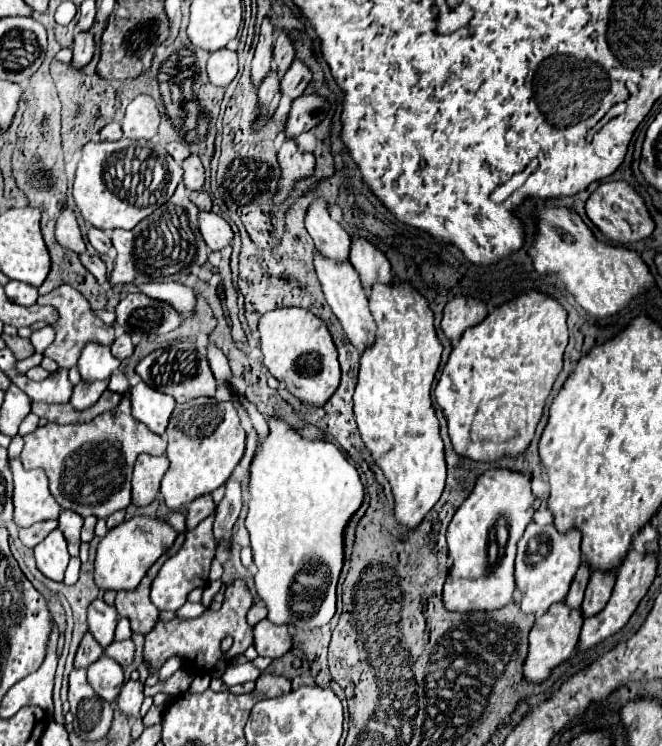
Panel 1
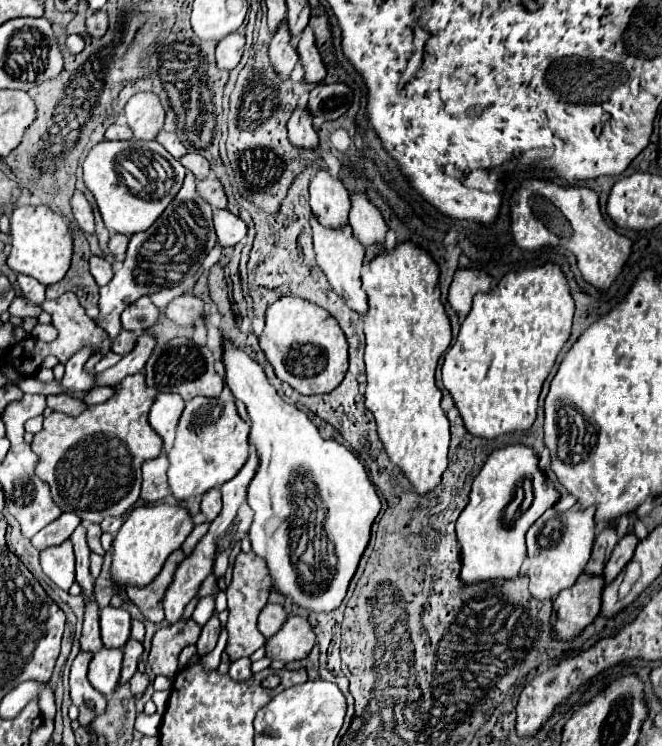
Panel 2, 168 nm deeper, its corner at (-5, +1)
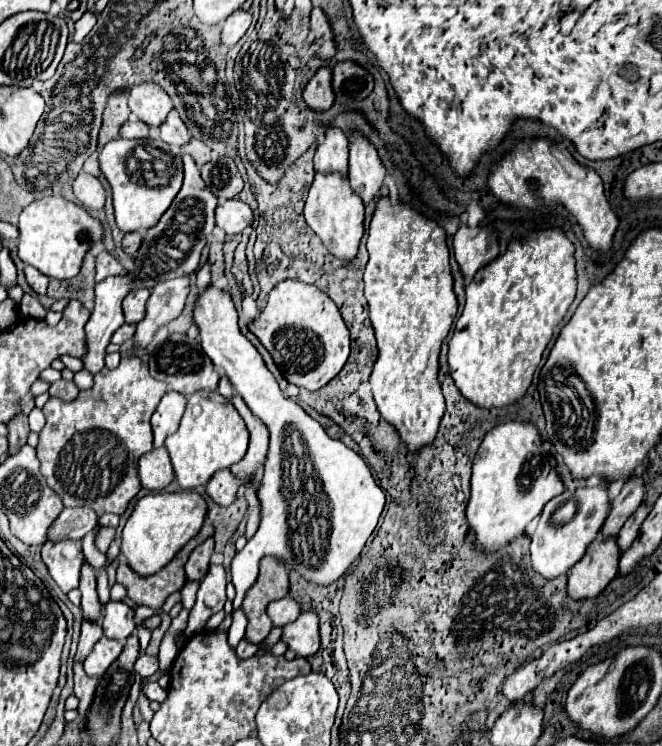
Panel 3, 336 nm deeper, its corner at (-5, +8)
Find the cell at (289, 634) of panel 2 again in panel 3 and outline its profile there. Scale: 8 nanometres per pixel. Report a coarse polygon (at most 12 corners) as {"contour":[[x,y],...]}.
{"contour":[[303,611],[281,637],[299,657],[319,651],[319,617]]}

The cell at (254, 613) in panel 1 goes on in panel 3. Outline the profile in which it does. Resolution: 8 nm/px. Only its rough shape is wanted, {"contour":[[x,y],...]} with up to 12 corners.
{"contour":[[287,595],[271,603],[275,627],[295,621],[301,615],[301,603]]}

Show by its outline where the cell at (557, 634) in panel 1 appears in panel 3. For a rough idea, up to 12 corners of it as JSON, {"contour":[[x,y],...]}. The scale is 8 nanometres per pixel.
{"contour":[[617,537],[597,539],[571,567],[573,599],[597,597],[617,575]]}

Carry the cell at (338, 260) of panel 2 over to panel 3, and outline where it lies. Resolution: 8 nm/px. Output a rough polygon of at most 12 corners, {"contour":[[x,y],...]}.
{"contour":[[315,173],[305,221],[327,251],[353,259],[363,199],[341,173]]}

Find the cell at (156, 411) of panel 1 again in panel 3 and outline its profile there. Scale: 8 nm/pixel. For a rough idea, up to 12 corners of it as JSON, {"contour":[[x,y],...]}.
{"contour":[[163,395],[151,417],[153,447],[177,431],[187,399]]}

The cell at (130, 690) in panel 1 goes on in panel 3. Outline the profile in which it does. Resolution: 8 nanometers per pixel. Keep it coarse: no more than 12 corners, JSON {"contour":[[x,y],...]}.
{"contour":[[139,655],[135,663],[143,679],[159,669],[157,655]]}

